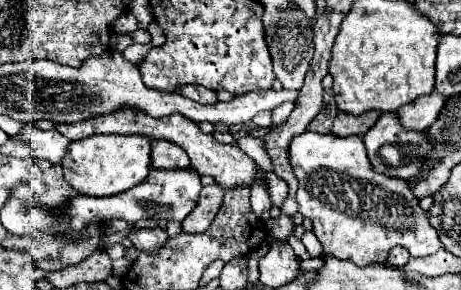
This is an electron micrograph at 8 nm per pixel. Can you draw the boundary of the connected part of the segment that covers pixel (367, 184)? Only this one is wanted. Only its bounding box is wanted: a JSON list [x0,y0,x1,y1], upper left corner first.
[288,131,440,267]

